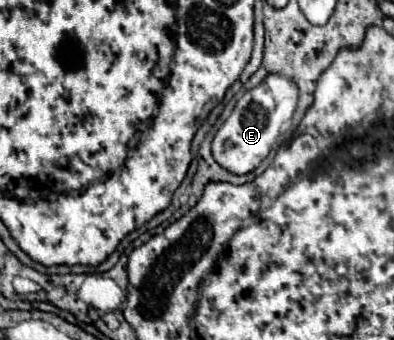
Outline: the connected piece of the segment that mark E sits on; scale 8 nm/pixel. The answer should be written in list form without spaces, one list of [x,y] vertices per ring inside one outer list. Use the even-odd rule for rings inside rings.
[[[268,74],[256,88],[246,90],[236,102],[228,120],[220,126],[212,140],[212,154],[220,166],[226,166],[232,174],[248,174],[260,166],[260,162],[270,154],[276,138],[290,122],[298,102],[298,86],[292,78],[282,74]]]

